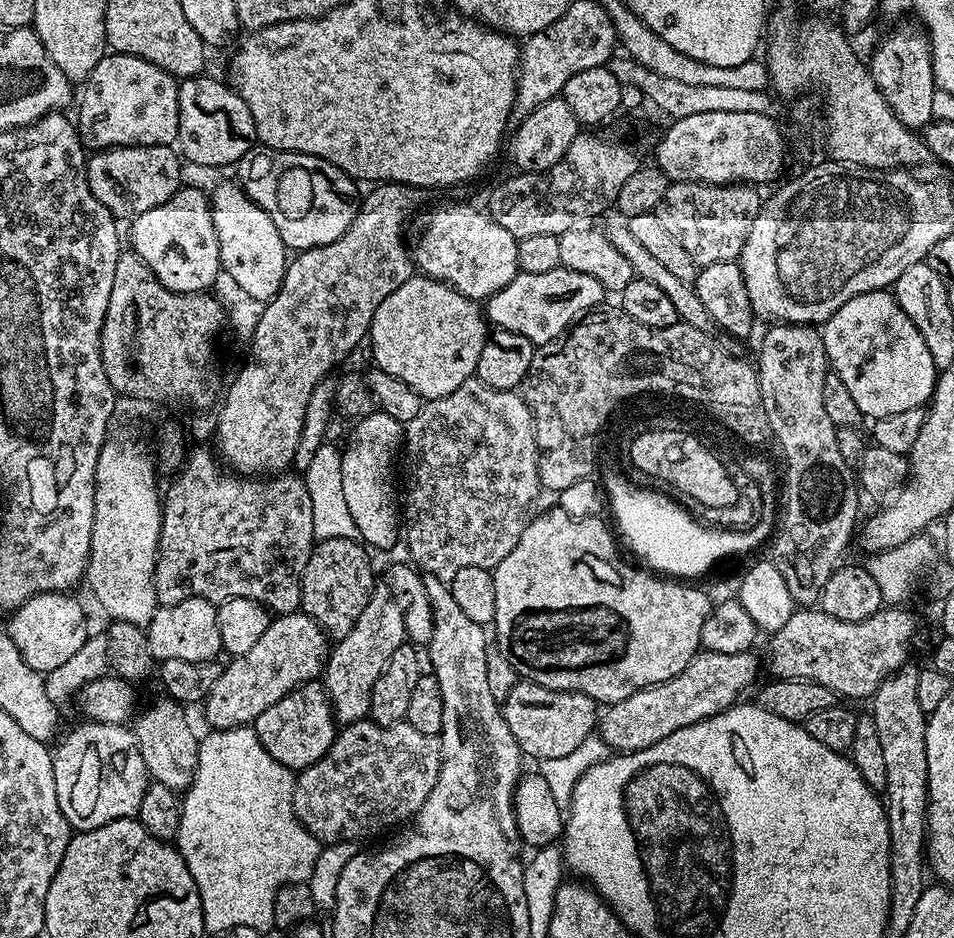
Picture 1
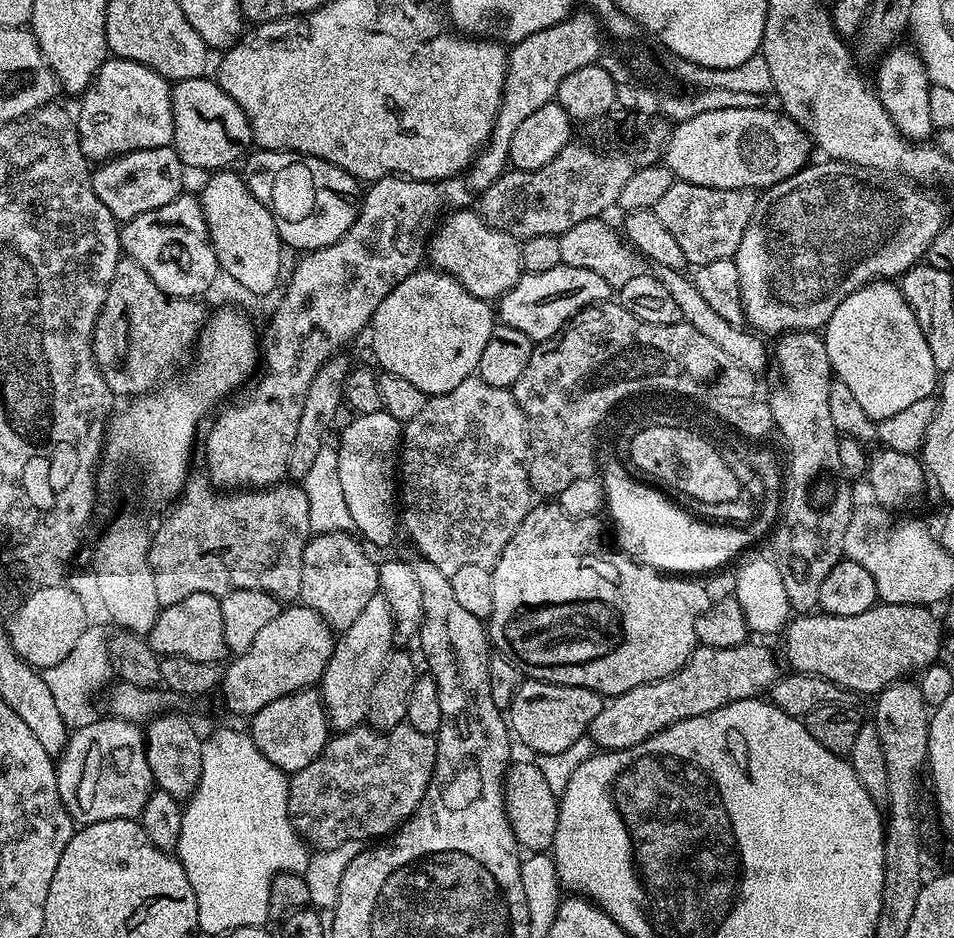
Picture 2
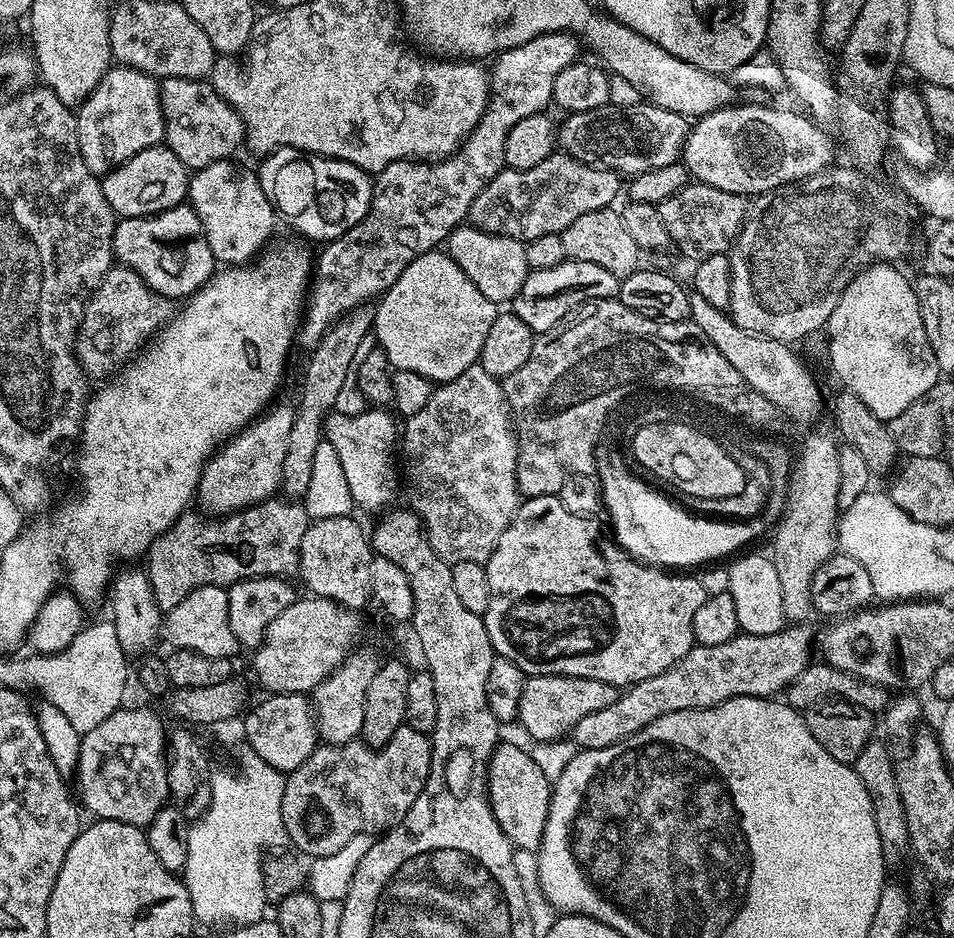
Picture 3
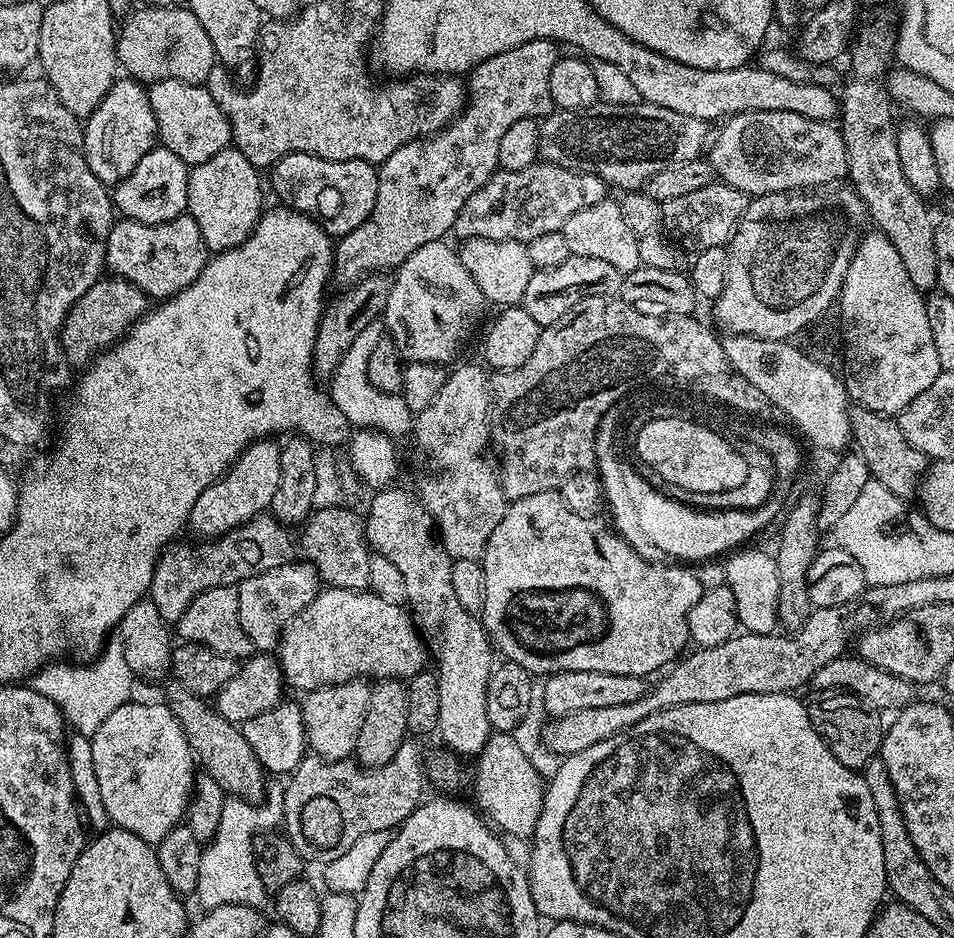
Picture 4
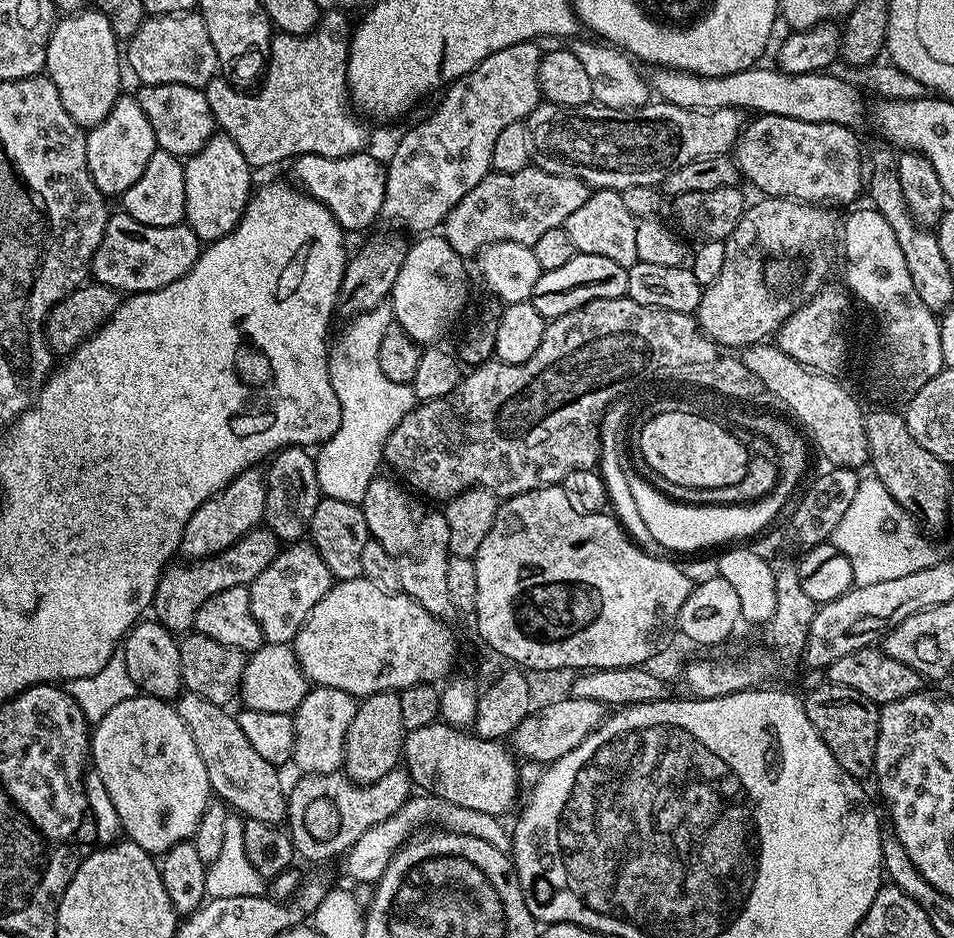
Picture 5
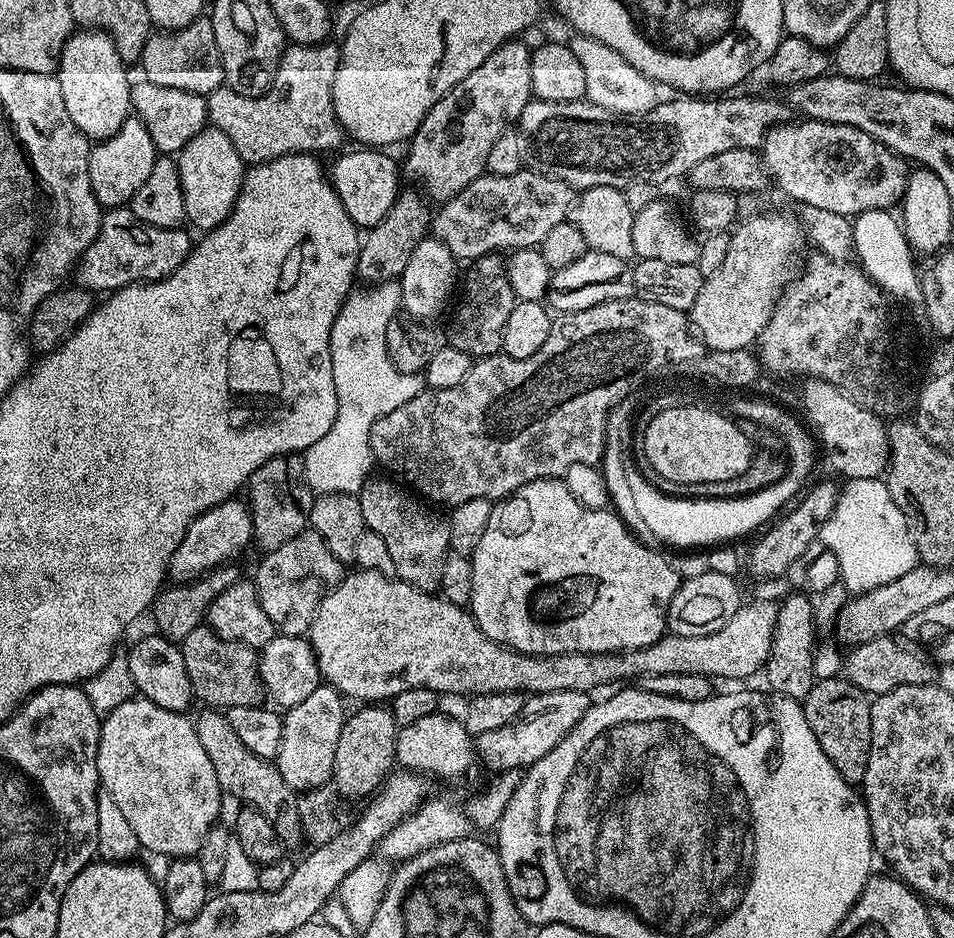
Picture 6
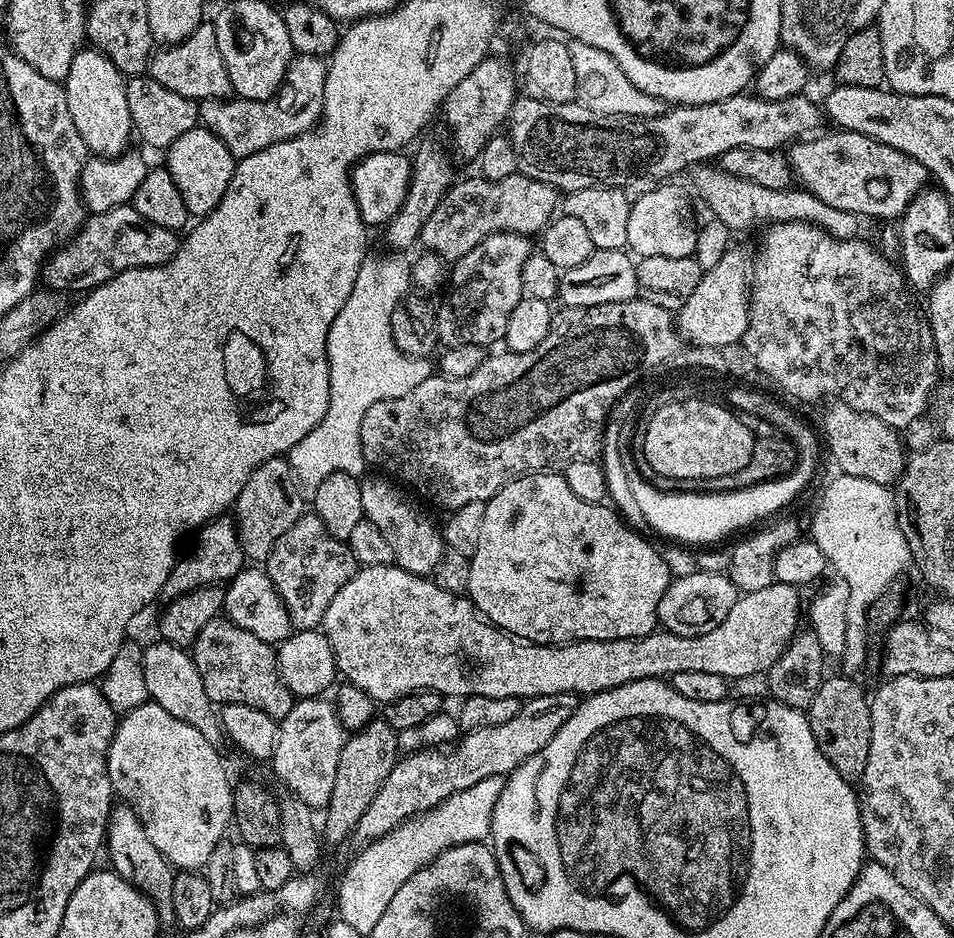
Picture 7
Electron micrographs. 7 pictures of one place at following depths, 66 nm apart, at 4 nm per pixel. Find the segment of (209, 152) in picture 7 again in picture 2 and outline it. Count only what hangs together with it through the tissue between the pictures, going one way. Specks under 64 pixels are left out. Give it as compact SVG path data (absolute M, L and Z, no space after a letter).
M216 170L198 192L208 227L208 237L221 273L237 280L248 292L264 296L281 283L280 248L282 241L272 211L249 190L243 175L236 170Z

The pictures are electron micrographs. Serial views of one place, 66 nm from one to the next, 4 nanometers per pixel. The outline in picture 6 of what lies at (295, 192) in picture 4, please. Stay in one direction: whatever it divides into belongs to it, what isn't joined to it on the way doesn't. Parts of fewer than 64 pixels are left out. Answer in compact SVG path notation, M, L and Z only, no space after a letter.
M360 146L355 149L357 152L348 152L345 156L340 156L330 164L330 179L332 188L338 194L342 206L346 208L346 214L361 230L372 228L394 206L397 196L402 191L402 168L389 153L384 150L377 150L367 146Z

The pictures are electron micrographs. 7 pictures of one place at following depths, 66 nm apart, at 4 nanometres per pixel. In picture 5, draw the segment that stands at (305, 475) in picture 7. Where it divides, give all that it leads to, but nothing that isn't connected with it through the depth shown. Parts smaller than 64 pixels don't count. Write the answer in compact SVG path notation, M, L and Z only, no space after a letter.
M391 303L374 306L374 310L366 310L345 323L348 325L341 330L328 353L328 373L342 406L342 422L335 434L319 445L314 459L321 493L338 498L338 502L363 505L366 486L377 479L379 472L376 471L382 468L386 438L418 403L412 385L390 382L378 362L382 334L386 334L386 326L393 322Z

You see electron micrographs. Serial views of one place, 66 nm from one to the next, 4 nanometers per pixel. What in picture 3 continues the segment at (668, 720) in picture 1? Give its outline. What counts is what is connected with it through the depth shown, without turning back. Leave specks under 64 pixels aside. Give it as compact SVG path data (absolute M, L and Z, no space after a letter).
M800 622L787 630L765 636L737 634L730 640L697 643L670 670L621 691L614 706L586 714L586 718L572 728L571 739L580 750L605 748L638 734L638 730L650 726L650 722L662 718L662 714L718 706L740 696L775 697L783 693L813 659L812 632L808 626Z

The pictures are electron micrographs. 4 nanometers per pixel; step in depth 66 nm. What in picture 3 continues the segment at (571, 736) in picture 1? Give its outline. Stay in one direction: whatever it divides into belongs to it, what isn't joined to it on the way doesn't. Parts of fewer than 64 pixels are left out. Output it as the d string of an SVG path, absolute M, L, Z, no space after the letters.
M528 676L524 681L518 724L533 736L533 741L562 740L571 733L574 726L578 726L578 722L582 722L582 718L586 718L586 714L594 714L594 710L614 706L620 694L621 689L590 678Z

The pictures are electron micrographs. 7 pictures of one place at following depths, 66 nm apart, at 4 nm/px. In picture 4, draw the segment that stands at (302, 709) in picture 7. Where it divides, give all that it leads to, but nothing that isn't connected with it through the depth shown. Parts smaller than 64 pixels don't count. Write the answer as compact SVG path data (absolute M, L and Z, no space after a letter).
M364 678L315 688L307 693L302 700L307 747L325 761L349 759L355 753L358 730L362 730L362 718L366 718L371 693L369 681Z

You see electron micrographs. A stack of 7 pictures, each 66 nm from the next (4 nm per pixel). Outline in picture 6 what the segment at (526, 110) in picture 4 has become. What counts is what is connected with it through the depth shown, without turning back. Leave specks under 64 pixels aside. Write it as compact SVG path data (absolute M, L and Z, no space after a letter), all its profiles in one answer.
M519 39L509 40L494 50L478 70L470 70L458 86L430 106L426 118L422 118L418 130L407 141L408 157L402 160L403 175L417 176L419 187L429 201L443 202L454 198L454 194L466 190L474 178L485 175L490 150L498 134L513 127L528 101L533 99L530 82L532 53L529 45L520 43Z

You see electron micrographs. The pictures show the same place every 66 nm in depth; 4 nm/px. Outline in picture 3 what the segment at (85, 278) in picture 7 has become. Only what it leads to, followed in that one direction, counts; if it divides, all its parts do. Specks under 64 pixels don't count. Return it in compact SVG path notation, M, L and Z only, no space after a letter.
M187 202L153 216L123 217L114 230L112 254L123 267L137 272L146 282L146 286L150 286L159 296L167 296L169 298L193 296L214 275L212 251L206 242L206 234L202 230L202 222L198 222L198 214L194 214L191 204Z

